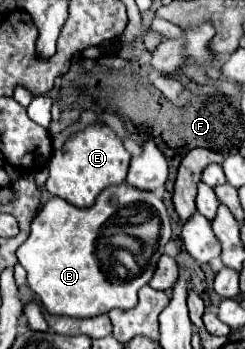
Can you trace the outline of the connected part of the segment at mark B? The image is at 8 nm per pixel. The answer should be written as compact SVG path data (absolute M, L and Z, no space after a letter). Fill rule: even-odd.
M146 141L142 145L142 153L130 161L130 171L126 177L126 183L130 185L122 183L106 187L98 195L96 203L86 209L74 207L60 197L52 197L46 205L42 205L38 217L32 221L30 237L18 249L18 261L28 271L28 285L42 299L48 313L66 317L96 317L114 307L132 309L138 303L138 289L150 281L158 263L158 255L164 253L164 249L138 249L138 255L128 255L130 263L124 265L122 261L116 261L116 255L122 247L112 245L112 227L122 227L122 217L128 217L126 221L130 221L130 217L138 215L160 215L162 229L168 229L170 221L166 207L158 207L162 199L158 199L154 193L146 193L164 185L166 179L168 163L164 153L154 141Z

